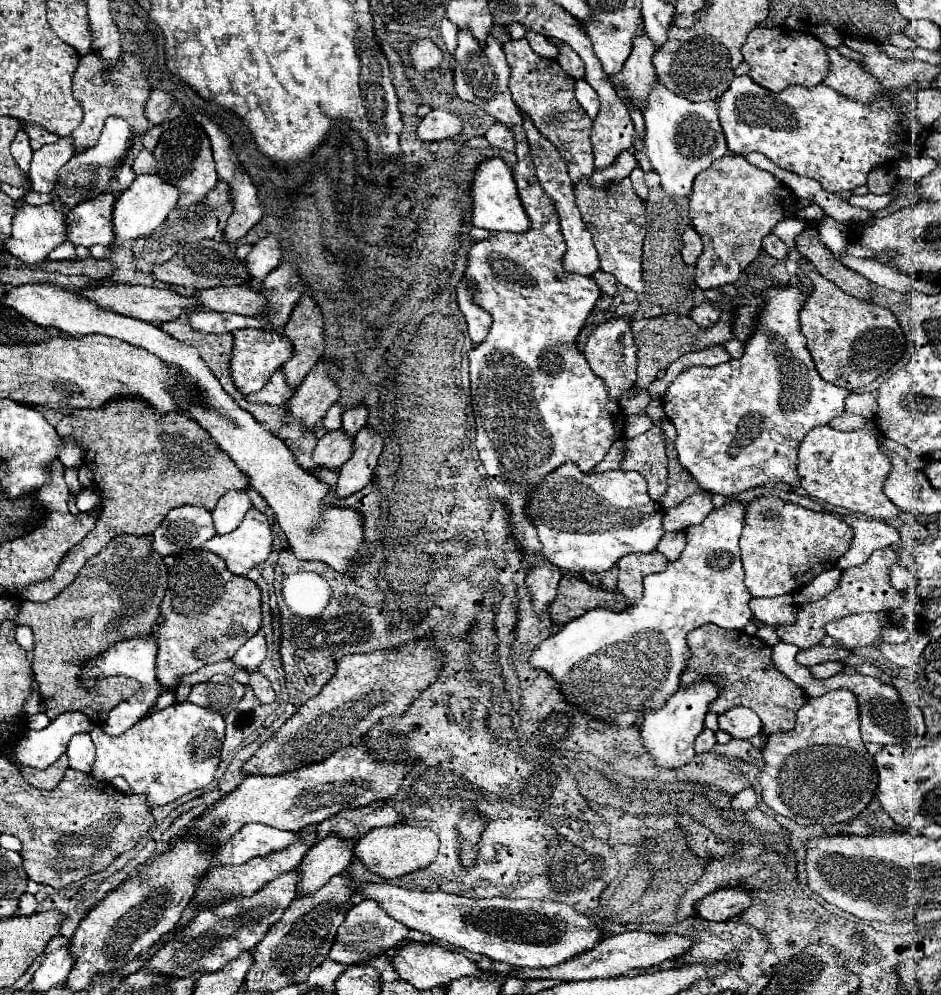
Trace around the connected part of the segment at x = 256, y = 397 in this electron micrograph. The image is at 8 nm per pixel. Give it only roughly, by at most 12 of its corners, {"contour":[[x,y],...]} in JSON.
{"contour":[[275,370],[263,390],[249,394],[249,402],[285,404],[295,394],[283,370]]}

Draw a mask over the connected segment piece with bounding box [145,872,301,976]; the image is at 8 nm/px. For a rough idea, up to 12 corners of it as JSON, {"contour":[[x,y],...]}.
{"contour":[[297,872],[197,916],[145,968],[221,970],[297,896]]}

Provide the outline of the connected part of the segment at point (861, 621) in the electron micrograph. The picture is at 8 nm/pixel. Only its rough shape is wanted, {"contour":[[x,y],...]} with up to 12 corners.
{"contour":[[879,614],[843,616],[825,626],[845,648],[871,646]]}

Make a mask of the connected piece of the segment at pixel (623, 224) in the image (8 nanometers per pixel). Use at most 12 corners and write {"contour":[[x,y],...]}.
{"contour":[[631,180],[575,186],[601,270],[643,292],[645,202]]}

